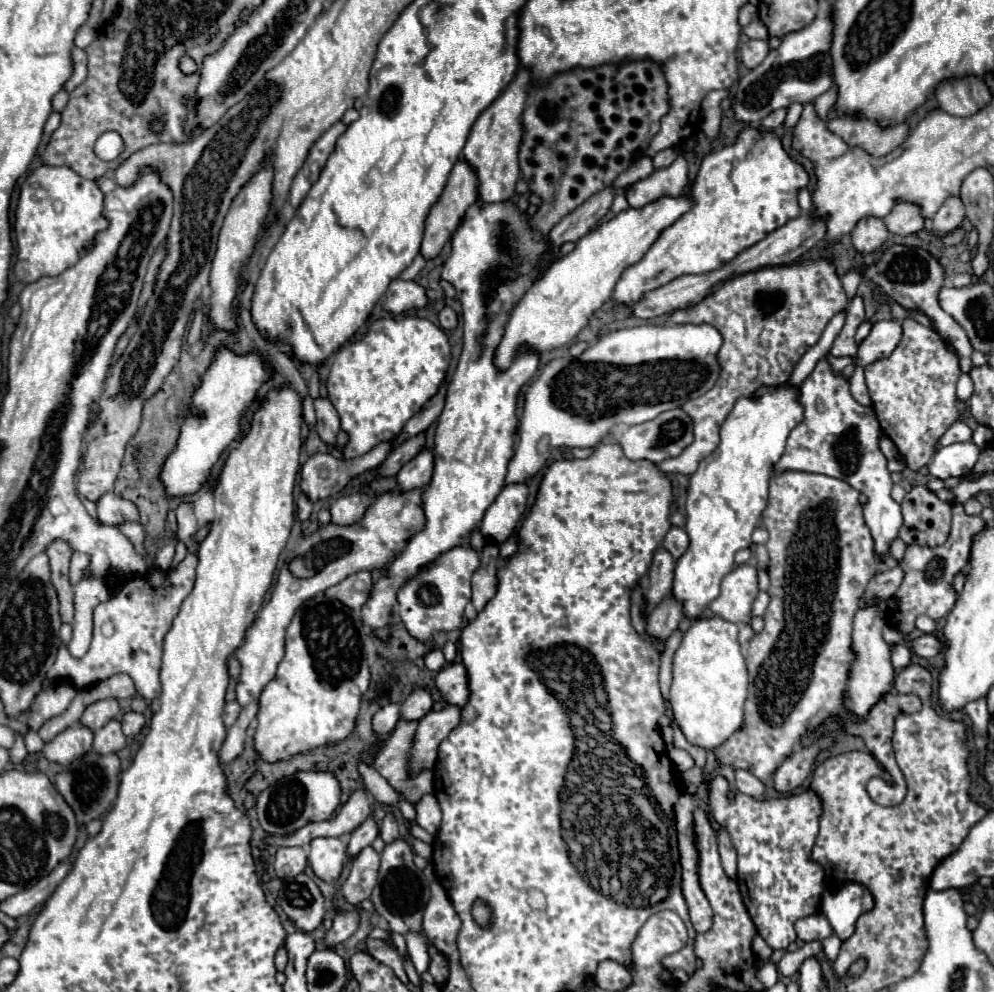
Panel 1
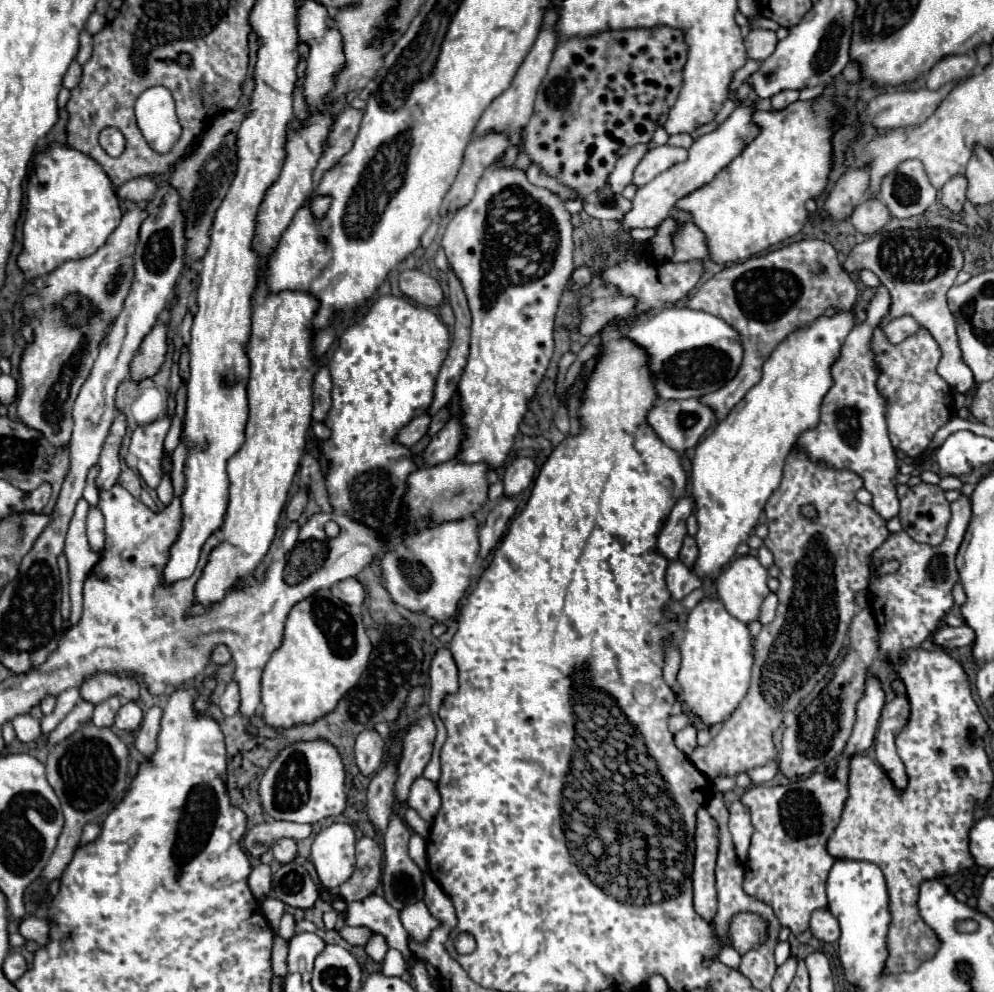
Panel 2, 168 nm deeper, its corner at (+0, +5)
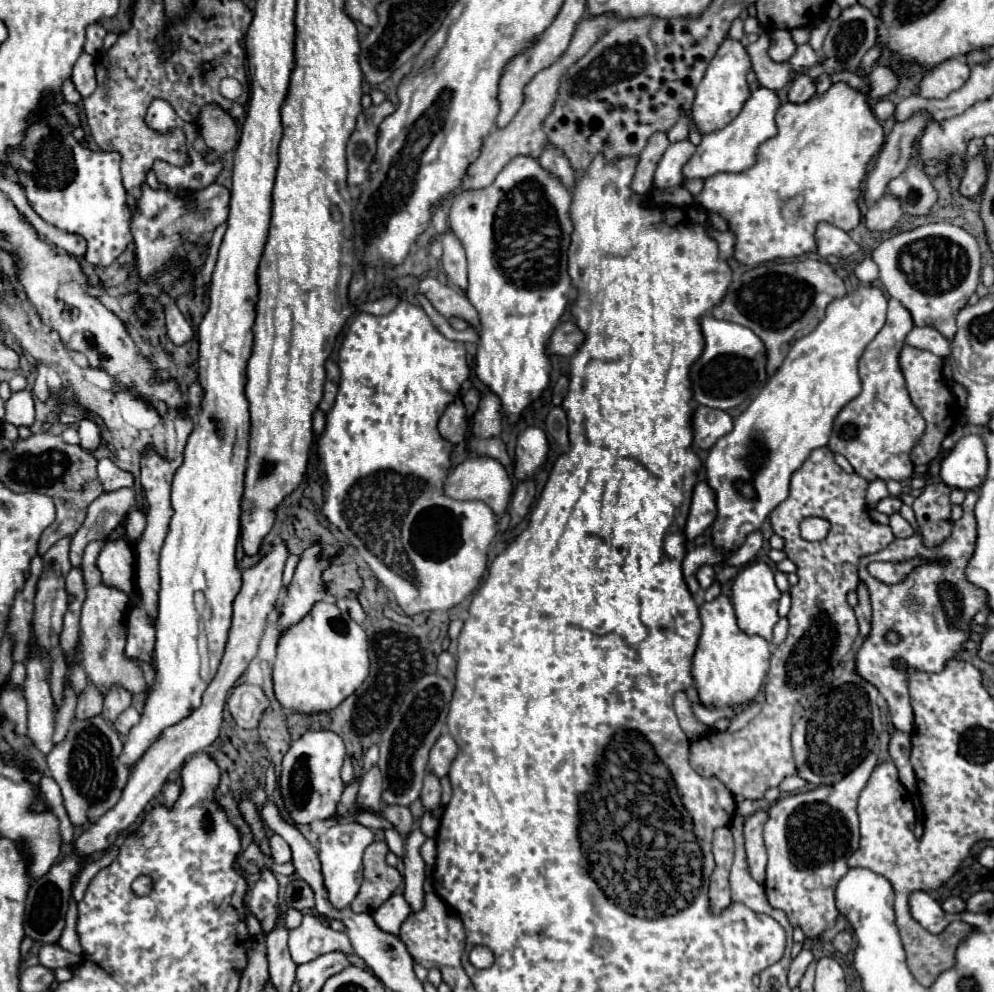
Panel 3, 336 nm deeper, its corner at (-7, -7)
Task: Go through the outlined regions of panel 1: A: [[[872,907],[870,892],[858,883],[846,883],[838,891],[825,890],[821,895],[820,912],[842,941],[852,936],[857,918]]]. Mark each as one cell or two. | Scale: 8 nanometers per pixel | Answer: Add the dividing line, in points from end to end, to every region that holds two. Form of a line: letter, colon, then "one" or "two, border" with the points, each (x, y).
A: one

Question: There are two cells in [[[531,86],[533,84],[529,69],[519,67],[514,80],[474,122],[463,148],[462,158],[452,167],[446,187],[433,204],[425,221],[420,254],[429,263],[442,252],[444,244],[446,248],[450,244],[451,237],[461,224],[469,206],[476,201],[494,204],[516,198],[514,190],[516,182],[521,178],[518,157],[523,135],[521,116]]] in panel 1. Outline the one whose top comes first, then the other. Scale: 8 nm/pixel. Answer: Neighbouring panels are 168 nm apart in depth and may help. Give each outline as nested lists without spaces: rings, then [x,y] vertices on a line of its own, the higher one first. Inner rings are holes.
[[[519,67],[515,78],[504,92],[476,119],[463,148],[462,158],[471,166],[478,179],[477,193],[482,203],[494,204],[516,198],[515,188],[521,178],[519,147],[523,129],[521,116],[527,104],[527,93],[533,86],[529,69]]]
[[[461,158],[460,161],[452,167],[451,172],[448,175],[446,187],[444,187],[437,202],[433,204],[425,221],[425,230],[423,232],[420,254],[422,254],[429,263],[432,263],[432,260],[442,252],[444,244],[446,244],[446,248],[448,244],[450,244],[451,237],[458,229],[458,225],[461,224],[468,207],[476,203],[476,201],[479,201],[477,187],[478,179],[476,173],[474,173],[473,168]]]

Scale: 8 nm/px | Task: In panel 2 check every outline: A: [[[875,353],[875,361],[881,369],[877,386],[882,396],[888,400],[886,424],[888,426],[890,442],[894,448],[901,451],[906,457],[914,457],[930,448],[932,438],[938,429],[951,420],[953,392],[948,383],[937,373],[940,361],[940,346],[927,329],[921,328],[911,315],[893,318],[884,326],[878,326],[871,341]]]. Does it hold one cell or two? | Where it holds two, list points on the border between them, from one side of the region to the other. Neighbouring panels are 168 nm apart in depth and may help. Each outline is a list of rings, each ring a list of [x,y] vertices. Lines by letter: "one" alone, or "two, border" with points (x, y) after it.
A: two, border (882, 326), (884, 334), (893, 343), (903, 340), (921, 328)

